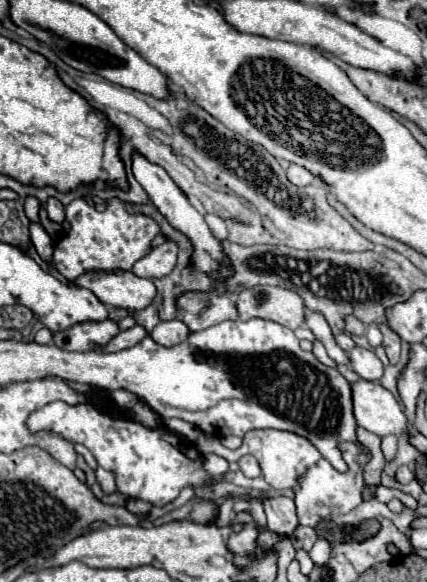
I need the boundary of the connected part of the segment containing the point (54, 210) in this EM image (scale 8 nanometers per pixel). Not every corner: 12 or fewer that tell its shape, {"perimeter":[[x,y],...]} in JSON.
{"perimeter":[[55,197],[47,199],[53,223],[63,223],[65,207]]}

